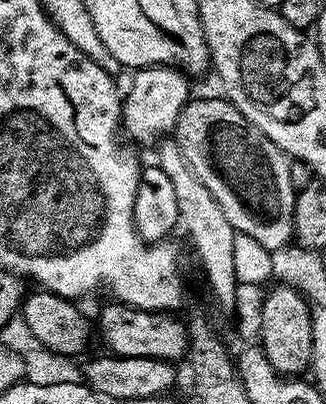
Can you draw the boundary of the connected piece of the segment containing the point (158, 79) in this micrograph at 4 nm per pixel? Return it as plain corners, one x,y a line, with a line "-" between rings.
165,64
138,69
132,76
135,77
132,78
127,92
125,88
125,95
121,100
121,128
128,141
136,140
131,141
136,145
154,145
174,129
181,110
192,95
191,88
187,85
188,77
180,69

